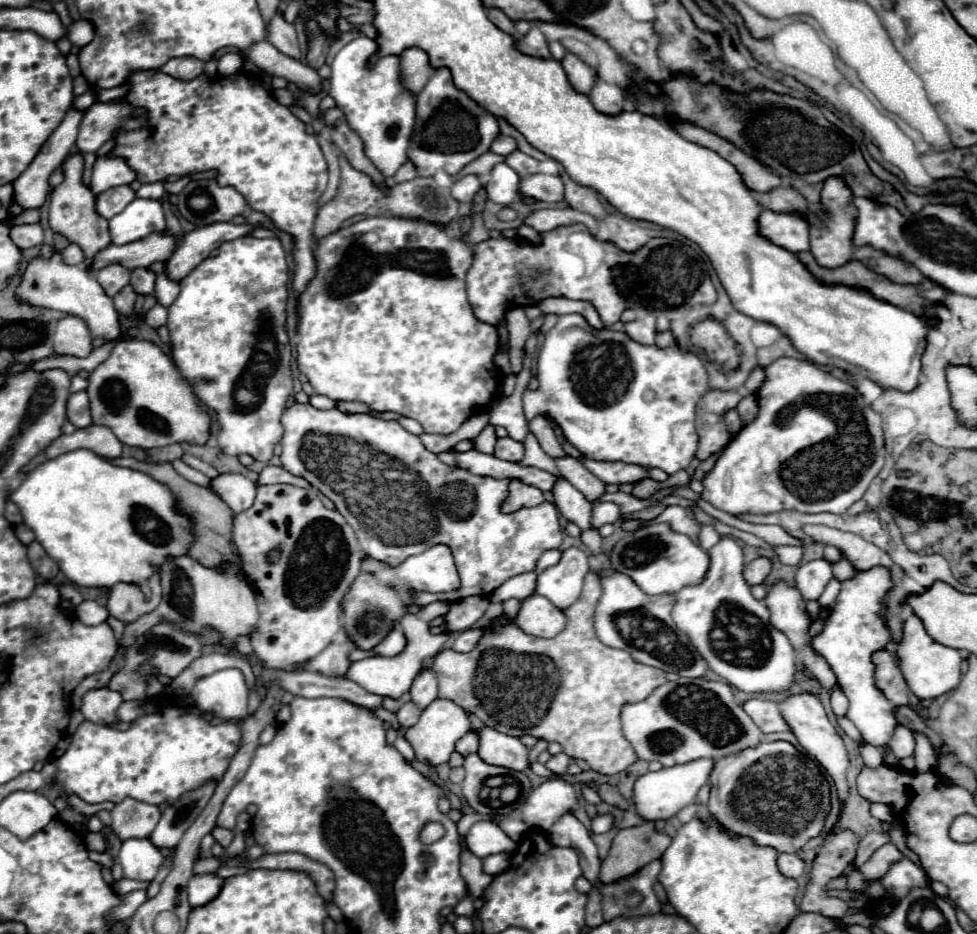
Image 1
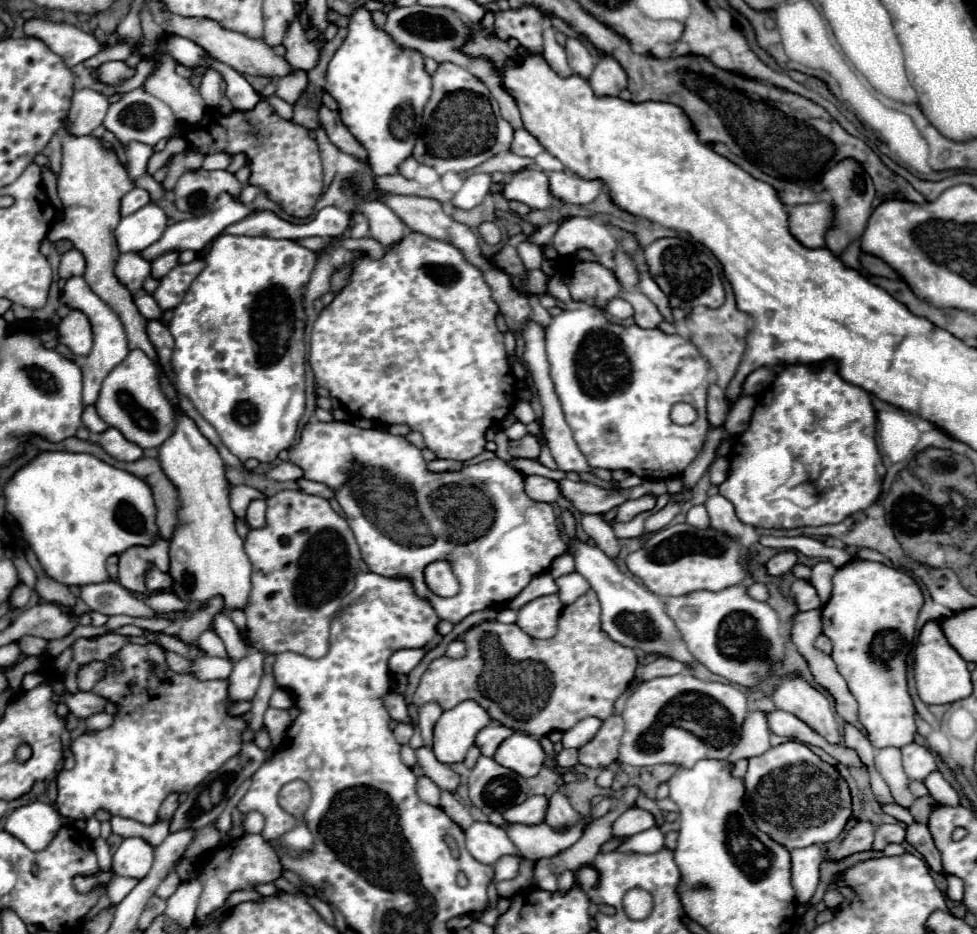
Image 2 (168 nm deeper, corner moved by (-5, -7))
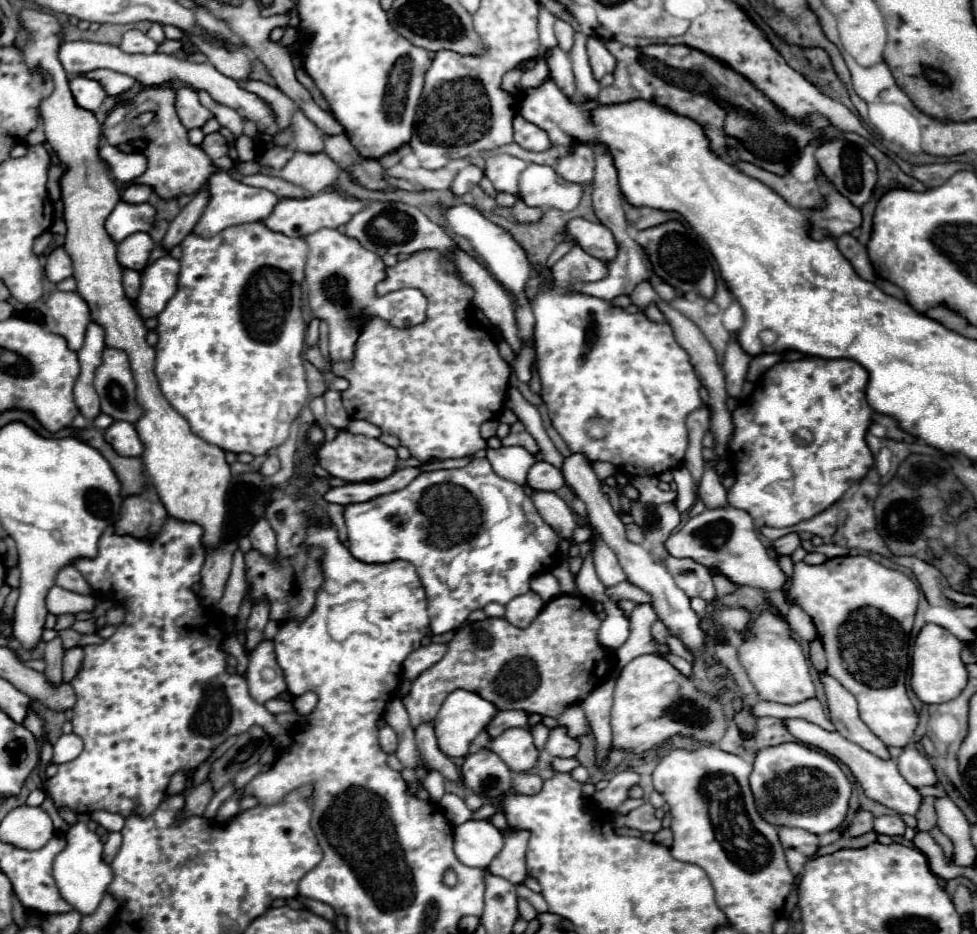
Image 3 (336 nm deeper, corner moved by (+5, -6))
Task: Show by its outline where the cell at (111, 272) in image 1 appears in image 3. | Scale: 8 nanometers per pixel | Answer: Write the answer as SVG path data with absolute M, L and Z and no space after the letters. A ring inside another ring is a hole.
M133 233L131 237L117 243L117 259L121 267L129 267L135 271L143 271L155 243L149 233Z

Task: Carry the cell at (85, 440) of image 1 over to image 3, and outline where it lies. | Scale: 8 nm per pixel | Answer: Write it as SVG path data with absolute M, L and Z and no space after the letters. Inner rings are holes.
M115 421L109 429L105 429L105 439L113 443L113 449L125 457L139 457L143 453L143 443L133 427L127 421Z

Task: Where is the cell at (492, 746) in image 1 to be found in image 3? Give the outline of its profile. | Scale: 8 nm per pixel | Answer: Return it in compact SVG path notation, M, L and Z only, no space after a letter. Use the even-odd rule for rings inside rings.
M523 727L503 731L491 741L489 749L497 753L511 771L529 771L535 767L539 757L531 733Z

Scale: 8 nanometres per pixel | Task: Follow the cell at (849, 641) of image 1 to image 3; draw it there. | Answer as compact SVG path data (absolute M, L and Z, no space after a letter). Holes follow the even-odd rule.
M847 555L847 557L827 559L821 565L807 565L805 561L795 563L787 599L793 605L799 605L813 619L825 649L827 673L835 677L849 693L853 693L853 697L859 703L859 715L867 723L867 727L889 747L909 745L917 727L917 713L913 709L911 699L907 697L905 671L909 667L907 645L919 601L917 585L901 571L887 569L865 555L855 555L855 557Z

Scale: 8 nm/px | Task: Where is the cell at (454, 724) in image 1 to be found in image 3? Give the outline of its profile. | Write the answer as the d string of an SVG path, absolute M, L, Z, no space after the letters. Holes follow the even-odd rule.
M465 689L453 691L443 701L443 705L441 705L441 709L433 721L441 751L445 751L445 755L449 755L449 757L465 757L469 753L471 741L487 727L487 723L495 717L495 713L497 713L497 707L491 701L479 697L477 693L465 691Z

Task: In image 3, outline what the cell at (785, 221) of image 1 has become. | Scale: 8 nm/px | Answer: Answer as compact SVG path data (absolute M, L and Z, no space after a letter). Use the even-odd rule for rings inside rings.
M833 187L833 193L829 193L825 199L825 209L813 211L811 235L813 239L823 239L825 235L839 237L859 227L861 219L861 209Z

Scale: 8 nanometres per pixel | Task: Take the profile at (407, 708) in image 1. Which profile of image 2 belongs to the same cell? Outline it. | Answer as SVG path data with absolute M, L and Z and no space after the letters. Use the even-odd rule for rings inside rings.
M399 722L397 726L395 726L395 738L399 740L399 744L407 744L409 742L409 738L413 736L413 724L409 724L409 722Z

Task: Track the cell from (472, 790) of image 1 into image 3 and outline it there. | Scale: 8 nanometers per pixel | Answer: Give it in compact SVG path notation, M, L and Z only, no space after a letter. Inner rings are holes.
M481 749L465 757L465 763L461 767L461 777L463 777L463 783L481 797L483 797L483 781L488 777L496 777L499 787L491 788L493 785L487 783L488 799L511 790L513 773L491 749Z

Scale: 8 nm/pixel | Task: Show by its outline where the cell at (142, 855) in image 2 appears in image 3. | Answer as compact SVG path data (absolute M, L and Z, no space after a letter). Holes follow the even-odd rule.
M109 833L107 841L105 841L105 845L103 845L103 855L105 855L105 861L107 861L107 863L111 863L111 861L115 859L119 847L121 847L121 835L119 835L119 833Z

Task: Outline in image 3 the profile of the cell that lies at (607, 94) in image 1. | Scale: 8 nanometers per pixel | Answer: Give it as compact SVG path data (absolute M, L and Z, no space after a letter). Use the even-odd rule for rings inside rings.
M587 37L587 55L589 55L589 63L593 69L593 75L597 75L597 79L601 79L607 73L615 71L615 57L607 51L605 43L597 37Z

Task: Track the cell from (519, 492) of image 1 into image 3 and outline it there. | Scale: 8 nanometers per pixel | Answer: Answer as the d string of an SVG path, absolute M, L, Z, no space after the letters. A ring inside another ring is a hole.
M535 461L535 465L529 469L527 483L531 489L537 489L537 491L557 491L565 485L565 479L561 471L551 463Z

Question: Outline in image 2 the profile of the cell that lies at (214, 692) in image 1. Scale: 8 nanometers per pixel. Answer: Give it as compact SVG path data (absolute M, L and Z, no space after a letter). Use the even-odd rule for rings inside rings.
M249 646L249 652L243 660L233 664L233 672L227 678L227 698L229 702L237 704L237 702L251 702L261 676L263 676L263 652L259 652L257 648Z

